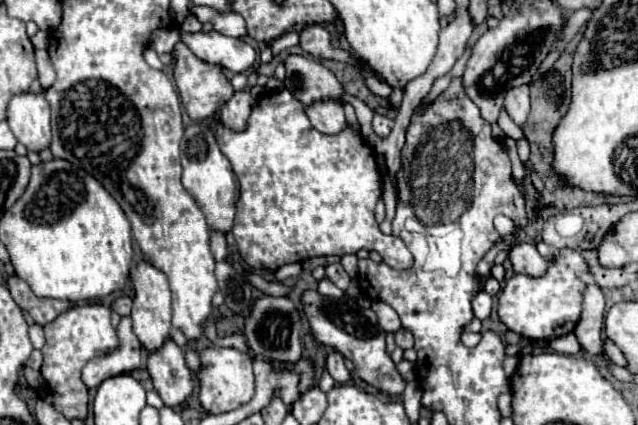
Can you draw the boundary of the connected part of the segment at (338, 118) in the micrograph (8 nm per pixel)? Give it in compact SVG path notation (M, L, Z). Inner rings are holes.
M323 99L323 103L311 103L311 107L305 107L305 113L311 125L327 135L335 135L347 125L343 103L339 103L337 99Z

